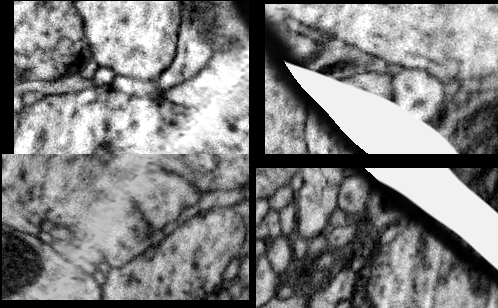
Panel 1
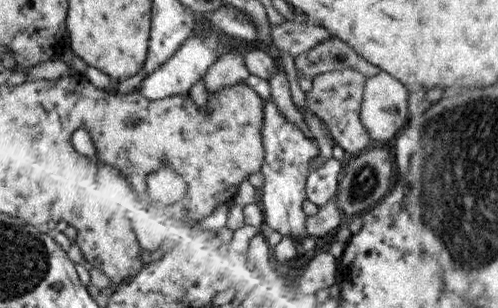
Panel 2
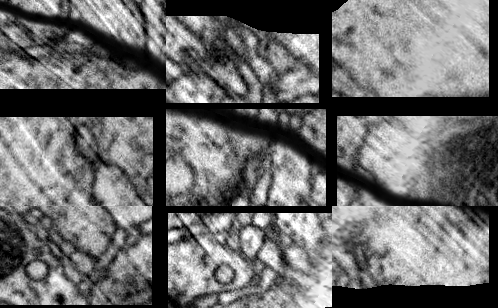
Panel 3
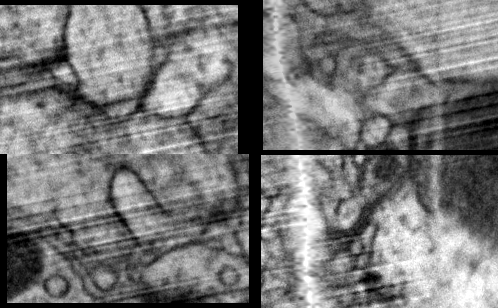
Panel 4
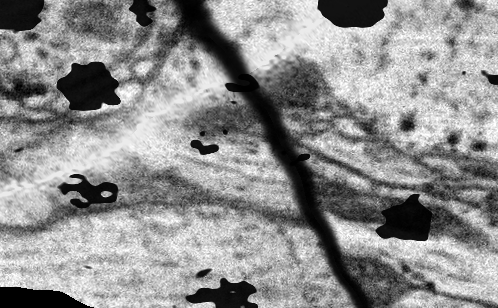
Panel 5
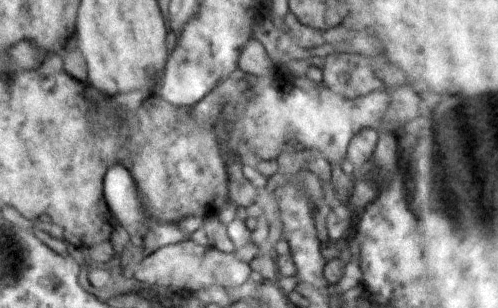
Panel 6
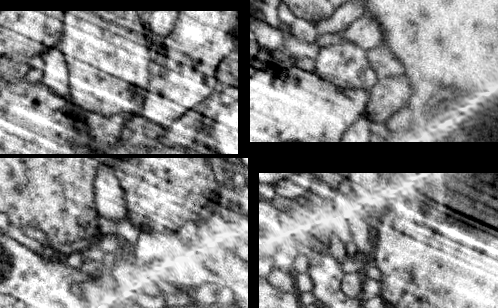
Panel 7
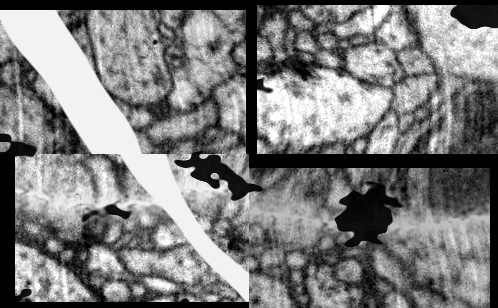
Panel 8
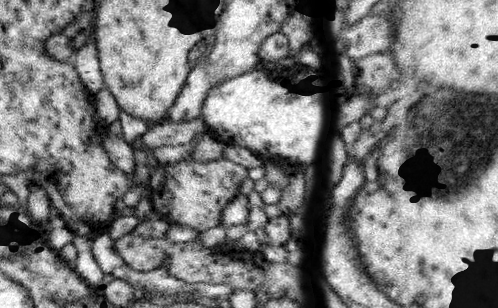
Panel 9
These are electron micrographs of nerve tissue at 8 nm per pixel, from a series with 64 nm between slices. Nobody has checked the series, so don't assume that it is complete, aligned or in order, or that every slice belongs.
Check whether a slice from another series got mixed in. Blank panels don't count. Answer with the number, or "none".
5

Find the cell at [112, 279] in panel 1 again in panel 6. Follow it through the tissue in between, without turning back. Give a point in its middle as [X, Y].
[184, 268]

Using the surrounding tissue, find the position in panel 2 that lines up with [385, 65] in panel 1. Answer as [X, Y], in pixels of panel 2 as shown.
[363, 64]

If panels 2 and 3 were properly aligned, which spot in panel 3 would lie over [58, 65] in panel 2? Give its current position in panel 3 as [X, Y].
[69, 44]

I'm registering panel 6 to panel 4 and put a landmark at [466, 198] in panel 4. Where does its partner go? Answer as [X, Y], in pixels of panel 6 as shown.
[455, 206]

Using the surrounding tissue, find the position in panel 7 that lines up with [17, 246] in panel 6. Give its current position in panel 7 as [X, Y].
[8, 254]

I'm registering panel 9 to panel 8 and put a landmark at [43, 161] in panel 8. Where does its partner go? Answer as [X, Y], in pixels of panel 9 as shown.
[70, 151]

